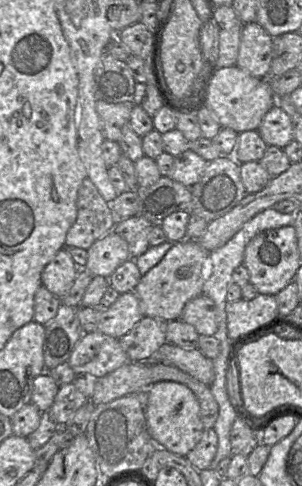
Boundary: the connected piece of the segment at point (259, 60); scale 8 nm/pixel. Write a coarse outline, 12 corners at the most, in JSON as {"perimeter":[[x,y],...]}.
{"perimeter":[[243,24],[237,66],[268,78],[273,37]]}

